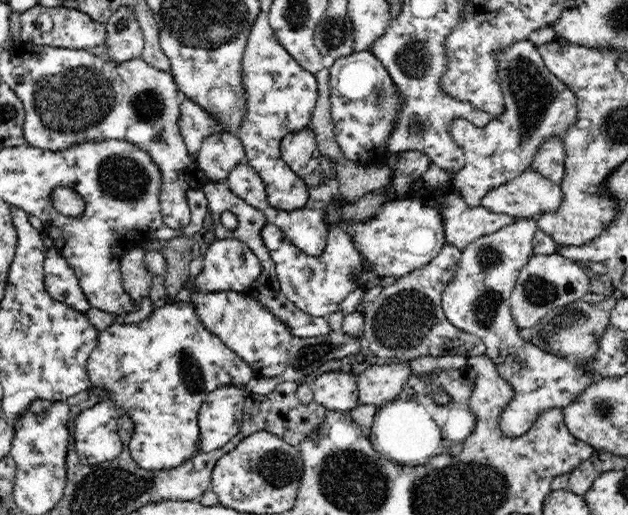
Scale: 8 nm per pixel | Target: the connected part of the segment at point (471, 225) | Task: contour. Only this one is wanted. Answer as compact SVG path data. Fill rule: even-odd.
M418 179L414 183L414 189L408 191L403 197L410 199L419 199L427 205L441 205L445 211L445 241L450 245L456 245L458 249L463 250L476 239L490 235L503 227L516 223L517 219L505 214L493 213L483 206L470 207L463 201L463 195L460 191L454 189L451 182L439 185L437 188L430 188L424 185L424 180Z

